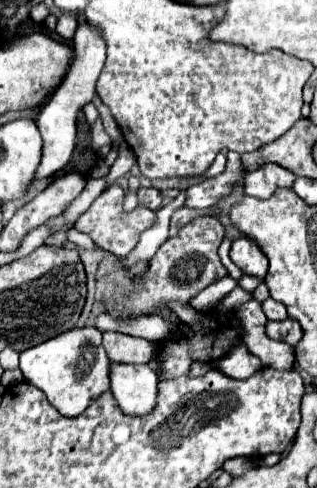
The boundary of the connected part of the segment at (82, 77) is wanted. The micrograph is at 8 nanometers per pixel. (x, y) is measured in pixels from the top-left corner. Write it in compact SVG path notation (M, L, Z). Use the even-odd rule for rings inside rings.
M88 23L78 27L72 43L74 43L74 61L72 61L62 85L56 89L54 97L40 111L40 115L36 119L44 147L42 147L42 161L34 173L34 181L52 177L56 171L64 169L66 163L70 161L70 157L74 153L74 145L76 145L76 115L78 115L80 107L84 107L86 103L92 101L92 97L96 93L94 85L96 85L96 79L98 79L102 65L104 65L104 59L106 59L104 39Z

